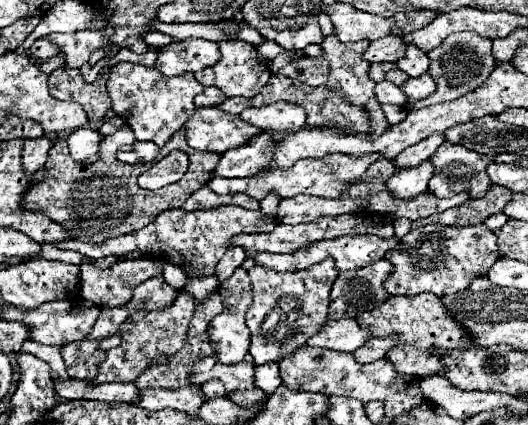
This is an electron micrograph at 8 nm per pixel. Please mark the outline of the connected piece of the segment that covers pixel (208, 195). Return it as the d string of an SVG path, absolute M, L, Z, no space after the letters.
M208 185L200 187L200 191L192 193L190 199L182 205L184 211L210 211L222 205L240 205L244 209L258 209L260 203L256 199L248 199L248 195L218 195Z

